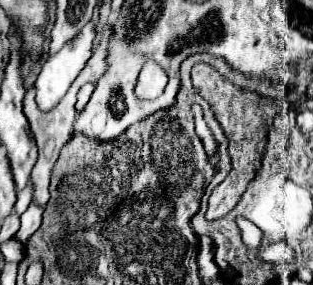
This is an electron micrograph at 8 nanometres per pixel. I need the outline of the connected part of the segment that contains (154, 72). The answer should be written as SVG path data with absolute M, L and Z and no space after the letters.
M147 62L139 74L139 82L137 82L137 96L143 98L143 100L151 100L151 98L157 98L165 86L169 82L169 76L167 72L155 64L155 62Z

